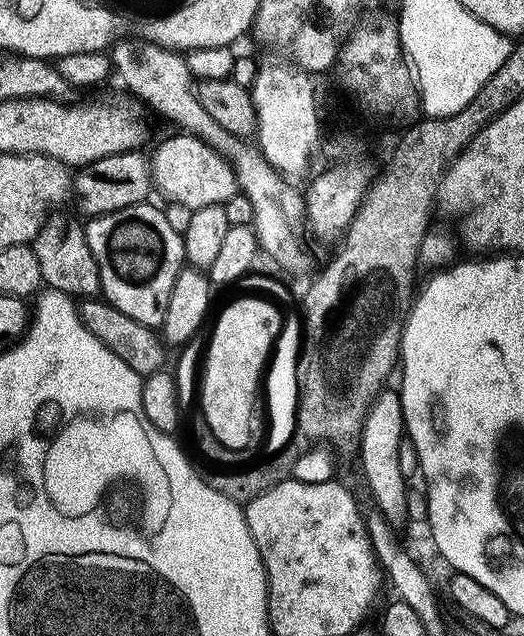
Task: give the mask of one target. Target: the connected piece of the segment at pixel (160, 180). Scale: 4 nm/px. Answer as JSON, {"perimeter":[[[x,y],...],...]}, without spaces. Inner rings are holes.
{"perimeter":[[[175,133],[170,139],[164,139],[156,147],[156,152],[151,152],[150,162],[152,165],[152,186],[164,199],[177,203],[180,207],[195,209],[206,205],[223,205],[230,197],[238,194],[236,186],[236,171],[232,164],[213,149],[210,145],[203,143],[197,135],[187,133]]]}

